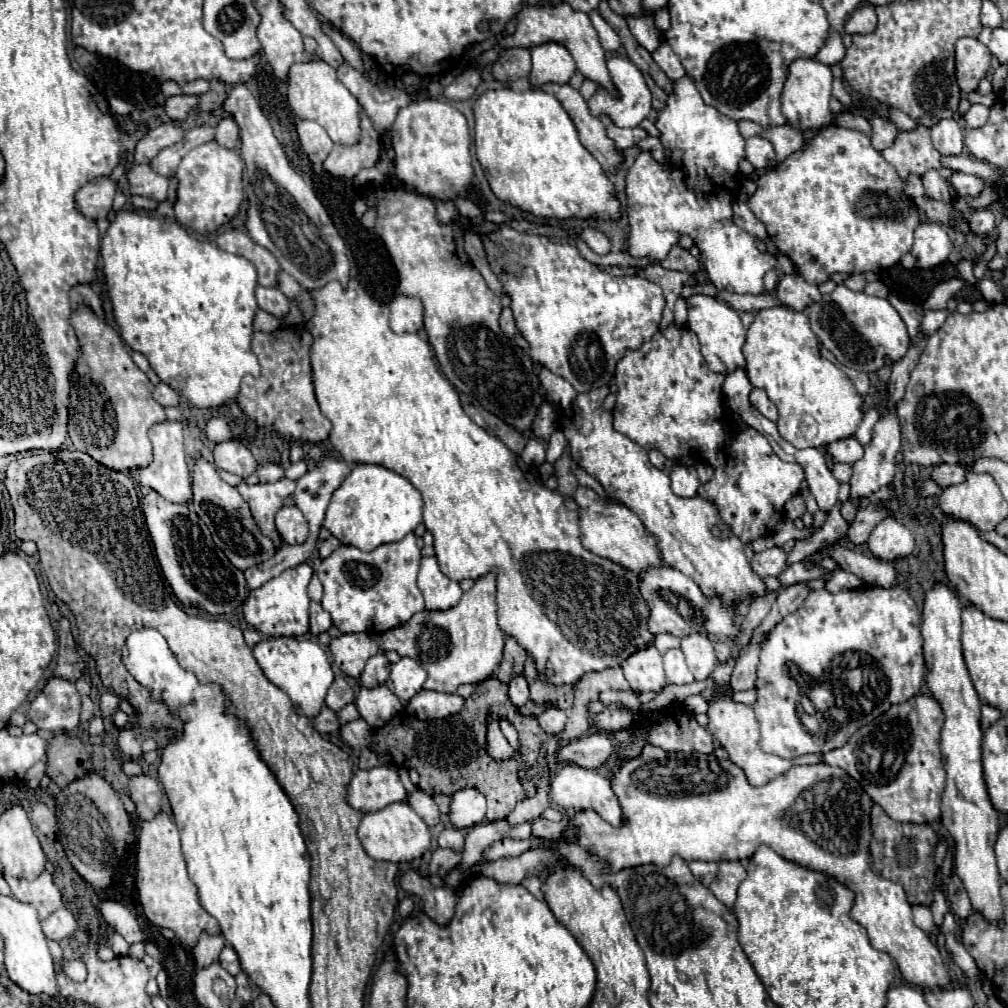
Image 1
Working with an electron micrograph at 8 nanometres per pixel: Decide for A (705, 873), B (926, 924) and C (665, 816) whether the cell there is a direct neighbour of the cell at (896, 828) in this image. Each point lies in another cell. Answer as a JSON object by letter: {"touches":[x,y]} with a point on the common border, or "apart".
{"A":"apart","B":{"touches":[920,904]},"C":{"touches":[872,867]}}

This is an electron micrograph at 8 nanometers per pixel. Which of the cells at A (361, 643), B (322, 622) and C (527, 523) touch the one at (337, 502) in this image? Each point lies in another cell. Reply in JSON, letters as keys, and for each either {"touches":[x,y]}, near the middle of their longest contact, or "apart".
{"A":"apart","B":"apart","C":{"touches":[403,476]}}

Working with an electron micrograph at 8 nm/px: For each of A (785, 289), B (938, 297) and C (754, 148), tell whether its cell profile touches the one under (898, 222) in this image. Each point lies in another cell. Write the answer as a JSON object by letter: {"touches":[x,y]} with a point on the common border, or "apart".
{"A":{"touches":[806,279]},"B":"apart","C":{"touches":[766,169]}}

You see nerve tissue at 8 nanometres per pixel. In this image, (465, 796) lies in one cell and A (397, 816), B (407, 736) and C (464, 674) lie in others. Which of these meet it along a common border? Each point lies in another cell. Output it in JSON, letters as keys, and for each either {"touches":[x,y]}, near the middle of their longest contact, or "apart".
{"A":"apart","B":{"touches":[479,792]},"C":"apart"}

